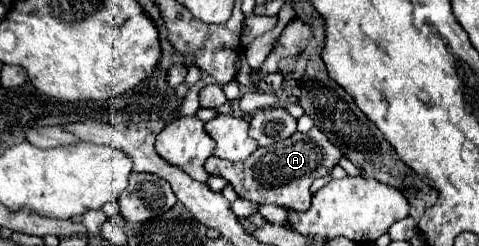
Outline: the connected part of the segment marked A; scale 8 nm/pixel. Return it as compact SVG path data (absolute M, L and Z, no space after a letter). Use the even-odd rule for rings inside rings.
M311 128L307 134L301 134L301 132L295 132L293 136L285 138L285 140L279 140L277 144L271 144L267 148L257 148L245 162L229 162L229 160L221 160L221 158L215 158L215 156L209 156L205 160L205 170L213 176L221 176L225 178L237 192L239 198L245 198L253 204L277 204L277 206L283 206L283 208L289 208L289 210L307 210L309 208L309 198L311 198L311 184L313 180L321 178L321 176L327 176L333 166L337 166L337 162L341 160L343 152L331 144L327 140L327 136L319 130L319 128Z

